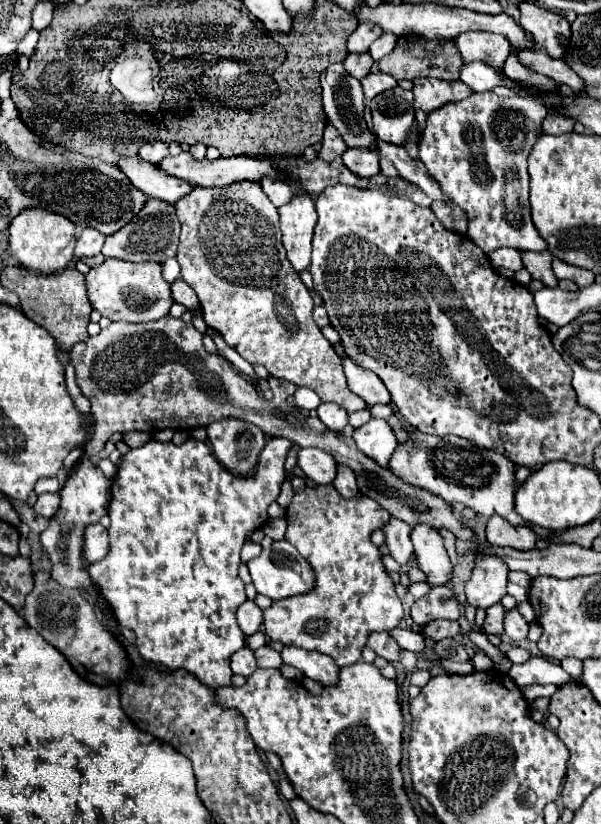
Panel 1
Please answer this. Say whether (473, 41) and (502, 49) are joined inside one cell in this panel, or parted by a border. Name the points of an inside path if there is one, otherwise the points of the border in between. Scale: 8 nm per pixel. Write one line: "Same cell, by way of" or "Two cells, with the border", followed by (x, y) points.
Same cell, by way of (488, 47)

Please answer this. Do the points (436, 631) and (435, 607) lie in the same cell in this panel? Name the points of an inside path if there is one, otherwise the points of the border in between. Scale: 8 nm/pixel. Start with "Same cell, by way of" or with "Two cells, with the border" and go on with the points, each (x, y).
Two cells, with the border (423, 627), (426, 626), (426, 624), (429, 624), (430, 622), (433, 622), (437, 619), (458, 620)

